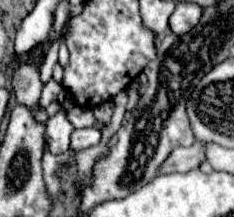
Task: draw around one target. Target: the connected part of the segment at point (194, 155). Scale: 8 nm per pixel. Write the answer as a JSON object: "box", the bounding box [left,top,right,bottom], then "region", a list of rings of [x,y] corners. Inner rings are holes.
{"box":[159,141,205,173],"region":[[[195,141],[191,147],[177,147],[159,173],[187,173],[191,169],[199,169],[199,165],[205,161],[205,143]]]}

